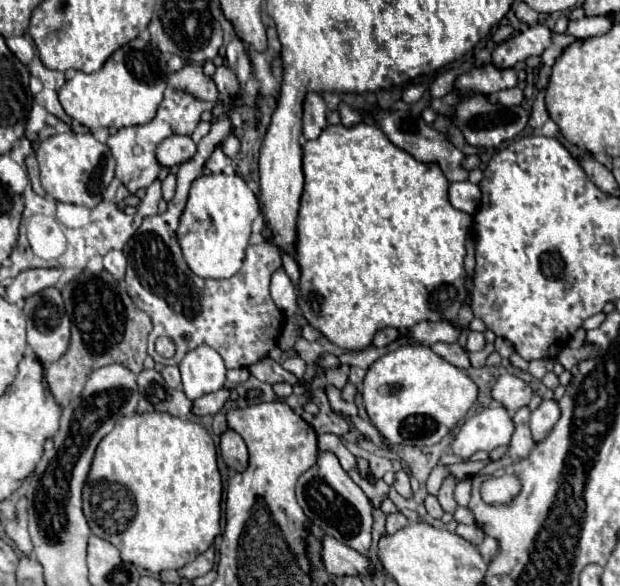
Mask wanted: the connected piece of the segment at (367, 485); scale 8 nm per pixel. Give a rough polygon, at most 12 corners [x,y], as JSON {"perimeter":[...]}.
{"perimeter":[[355,475],[375,507],[389,497],[385,481],[367,481]]}

